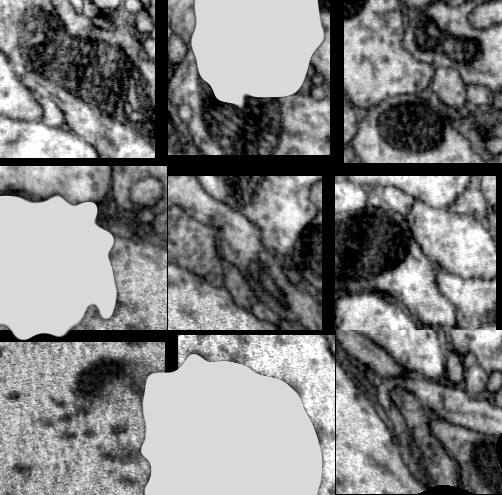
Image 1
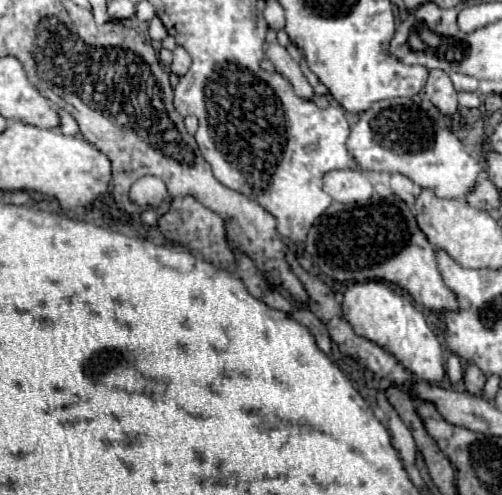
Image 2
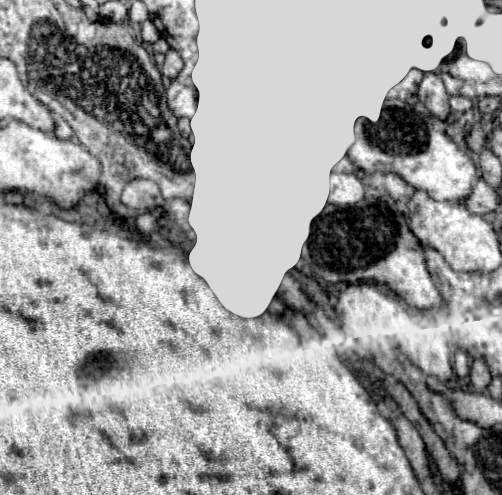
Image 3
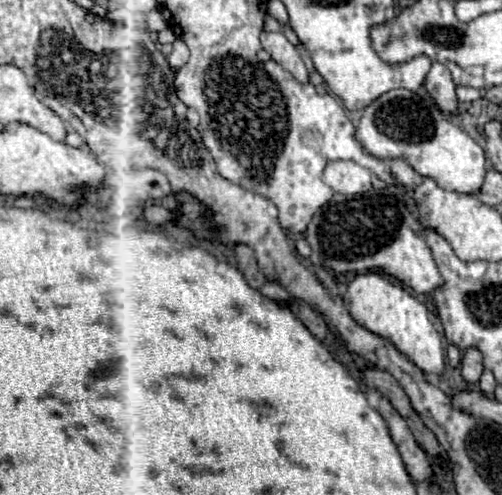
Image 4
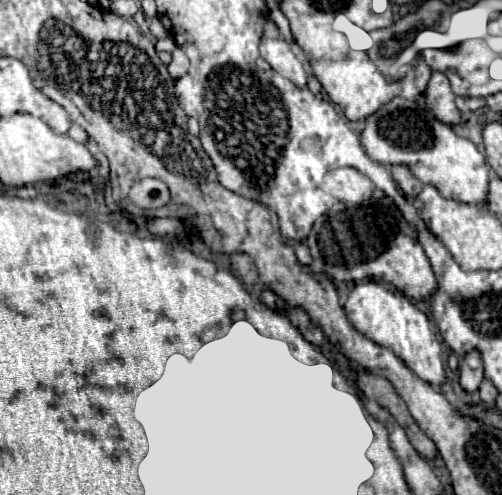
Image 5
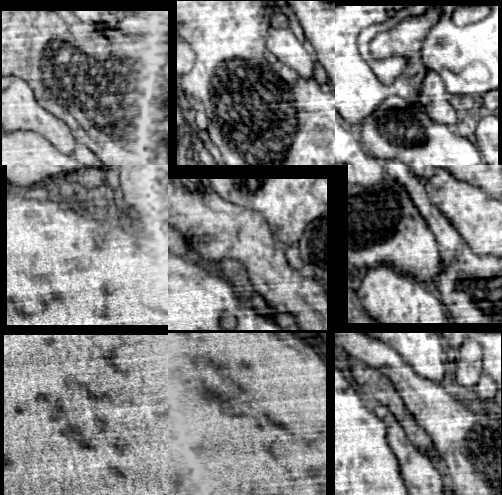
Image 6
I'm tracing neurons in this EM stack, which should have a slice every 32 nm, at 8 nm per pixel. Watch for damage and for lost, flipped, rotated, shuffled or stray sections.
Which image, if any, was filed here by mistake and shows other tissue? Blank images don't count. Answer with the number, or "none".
none

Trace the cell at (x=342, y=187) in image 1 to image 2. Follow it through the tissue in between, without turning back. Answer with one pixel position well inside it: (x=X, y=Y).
(x=348, y=186)

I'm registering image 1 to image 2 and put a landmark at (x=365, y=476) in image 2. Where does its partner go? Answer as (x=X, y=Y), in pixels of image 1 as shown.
(x=366, y=474)

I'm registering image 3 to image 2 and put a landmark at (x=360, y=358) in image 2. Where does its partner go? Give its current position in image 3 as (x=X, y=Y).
(x=366, y=352)

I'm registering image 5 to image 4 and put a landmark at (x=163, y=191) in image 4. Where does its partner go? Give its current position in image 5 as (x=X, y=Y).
(x=163, y=200)

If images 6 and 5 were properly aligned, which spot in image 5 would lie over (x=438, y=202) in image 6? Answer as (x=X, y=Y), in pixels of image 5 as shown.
(x=426, y=218)

